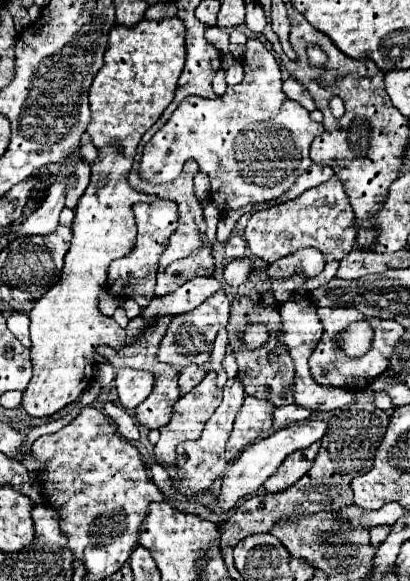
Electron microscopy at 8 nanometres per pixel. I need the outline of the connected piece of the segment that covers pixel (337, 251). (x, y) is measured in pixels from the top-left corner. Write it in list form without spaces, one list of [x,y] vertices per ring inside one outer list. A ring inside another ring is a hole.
[[[333,175],[329,181],[307,189],[293,201],[255,213],[245,227],[245,241],[251,253],[267,263],[305,247],[319,249],[327,261],[341,261],[355,247],[357,223],[343,185]]]

